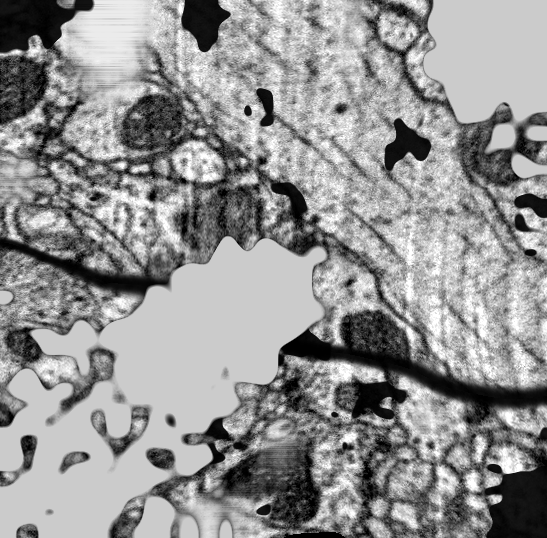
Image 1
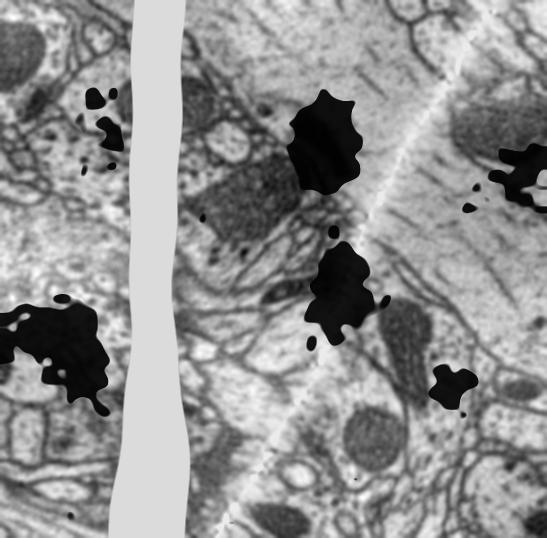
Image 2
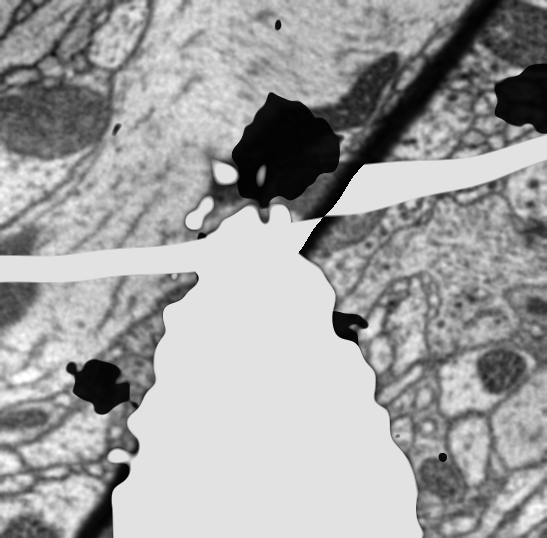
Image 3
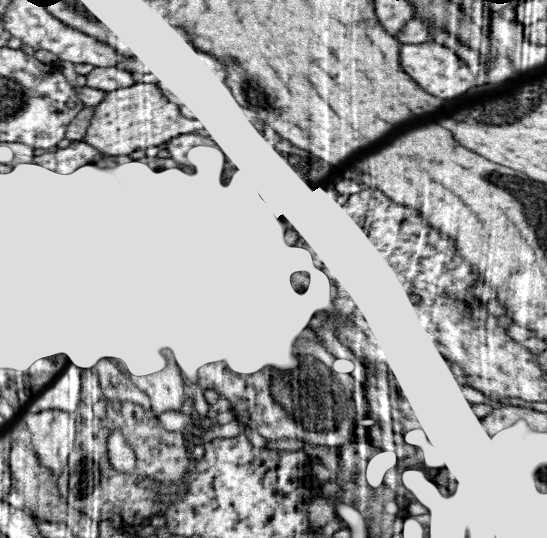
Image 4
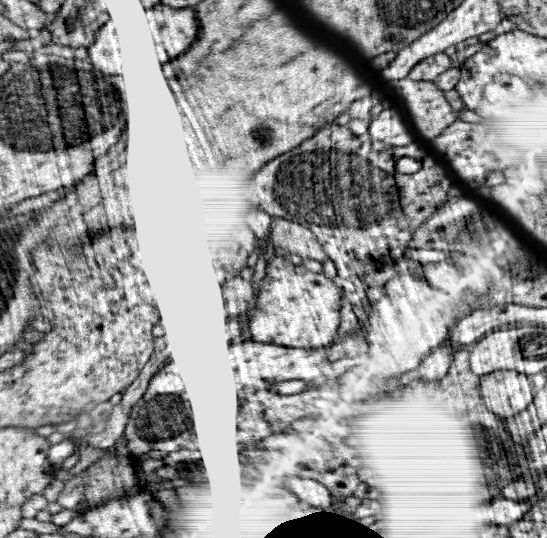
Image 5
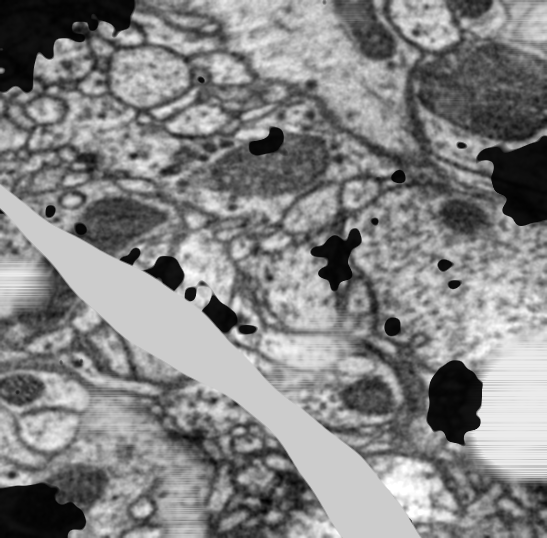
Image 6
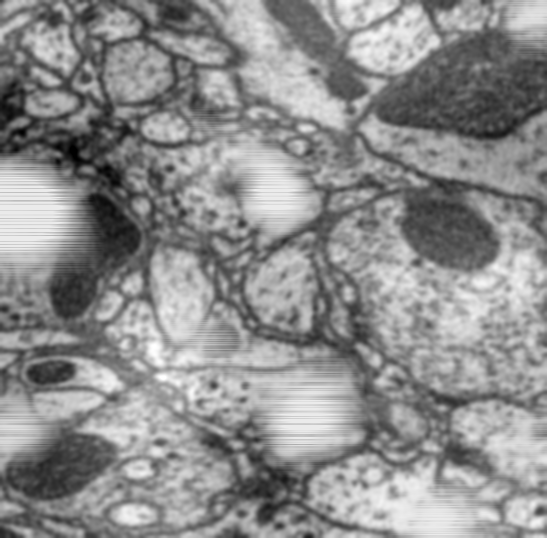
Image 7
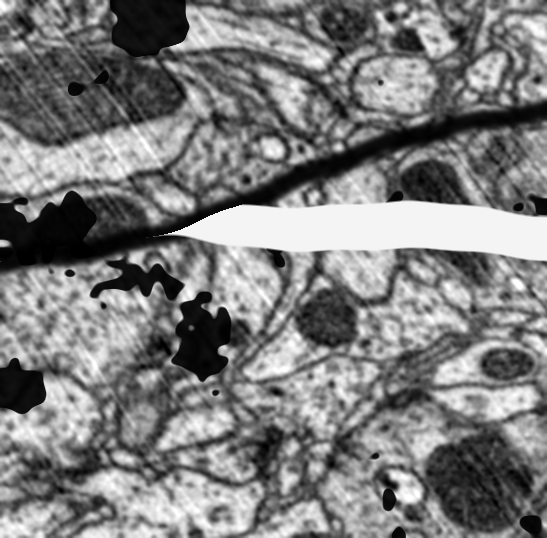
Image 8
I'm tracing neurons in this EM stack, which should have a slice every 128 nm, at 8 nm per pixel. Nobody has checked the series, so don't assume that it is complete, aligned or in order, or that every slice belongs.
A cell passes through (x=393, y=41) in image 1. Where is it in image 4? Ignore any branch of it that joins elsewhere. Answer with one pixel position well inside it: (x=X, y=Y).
(x=390, y=11)

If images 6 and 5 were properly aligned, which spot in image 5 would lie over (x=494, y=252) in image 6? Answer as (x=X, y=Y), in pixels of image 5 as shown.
(x=70, y=277)

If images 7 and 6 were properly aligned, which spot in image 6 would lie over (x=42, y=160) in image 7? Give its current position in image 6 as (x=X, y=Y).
(x=52, y=168)

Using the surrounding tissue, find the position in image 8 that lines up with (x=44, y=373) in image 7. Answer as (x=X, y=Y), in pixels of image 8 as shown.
(x=512, y=369)

